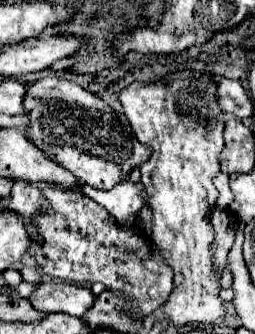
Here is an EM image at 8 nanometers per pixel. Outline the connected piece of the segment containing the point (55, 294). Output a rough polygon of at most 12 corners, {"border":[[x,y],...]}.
{"border":[[45,280],[27,300],[39,312],[81,318],[95,296],[85,286]]}

